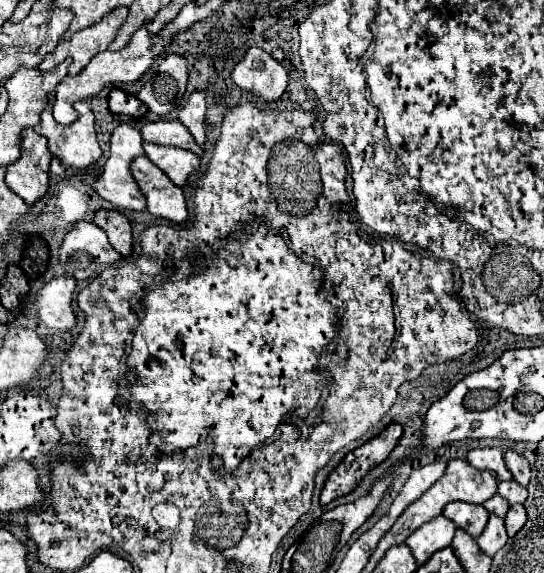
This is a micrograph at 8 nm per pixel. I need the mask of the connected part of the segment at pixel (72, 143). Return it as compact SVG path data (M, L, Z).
M50 95L50 105L42 111L42 123L40 123L40 135L44 135L48 139L48 149L52 151L54 157L58 157L62 161L62 165L66 167L78 167L78 169L84 169L84 167L92 167L100 157L102 157L102 151L100 151L100 145L98 145L98 139L96 139L96 129L94 129L94 113L92 109L88 107L88 103L84 101L78 101L74 105L74 109L80 113L80 117L64 127L60 123L54 121L52 117L52 101L54 101L54 95Z

